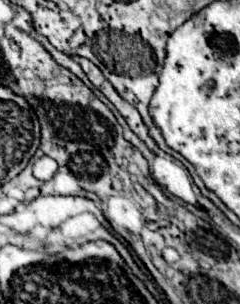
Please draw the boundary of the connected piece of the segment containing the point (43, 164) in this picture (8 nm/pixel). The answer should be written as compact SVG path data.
M40 157L34 161L34 177L40 181L50 181L58 169L58 163L52 157Z

